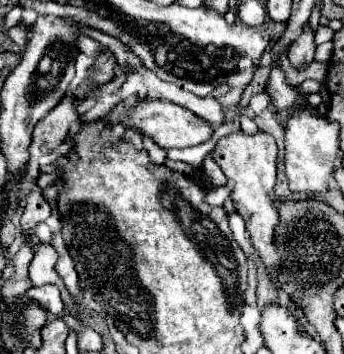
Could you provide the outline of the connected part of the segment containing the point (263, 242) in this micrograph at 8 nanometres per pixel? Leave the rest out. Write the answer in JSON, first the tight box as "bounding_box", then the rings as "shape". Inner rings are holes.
{"bounding_box":[212,131,280,281],"shape":[[[234,131],[216,143],[212,153],[214,153],[212,159],[220,165],[222,173],[234,185],[232,187],[234,207],[244,217],[250,239],[252,239],[254,247],[258,249],[264,265],[270,269],[272,281],[276,281],[276,273],[280,271],[278,251],[272,243],[274,227],[278,225],[278,209],[274,205],[274,193],[272,193],[274,183],[276,183],[276,155],[278,155],[276,141],[272,135],[268,135],[264,131],[258,131],[256,135],[248,135],[244,131]]]}

